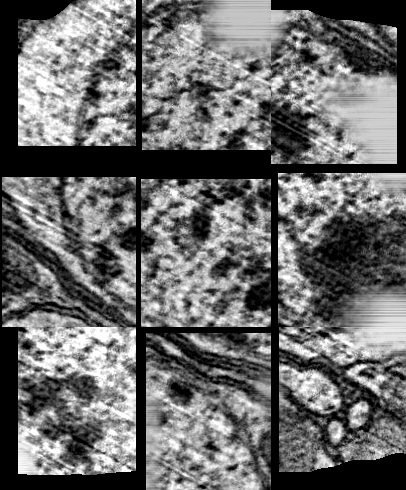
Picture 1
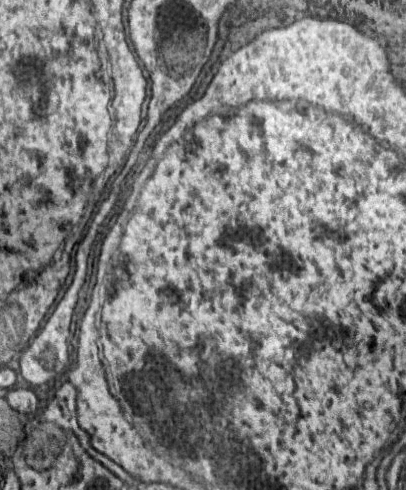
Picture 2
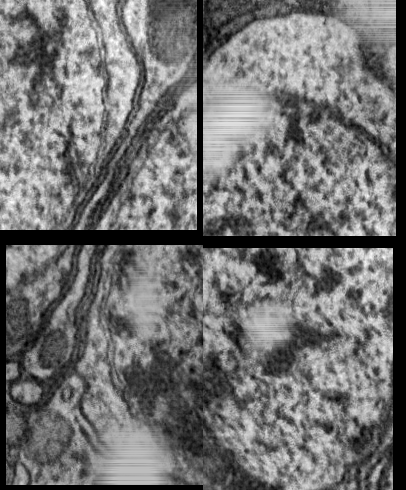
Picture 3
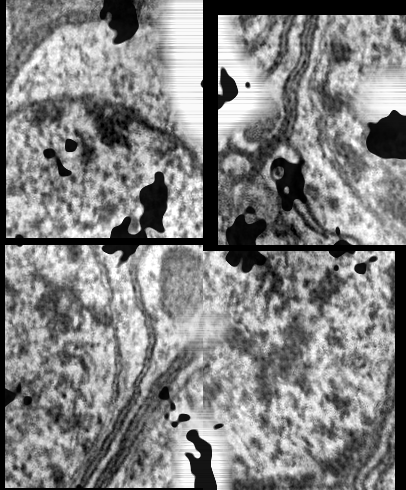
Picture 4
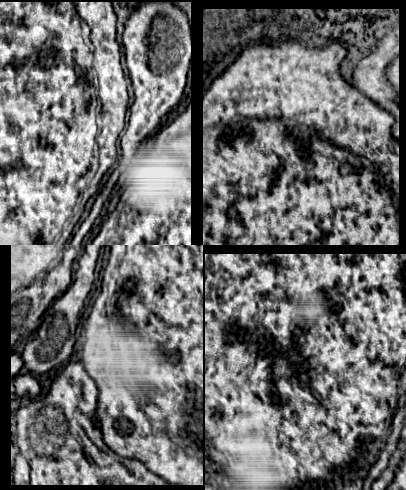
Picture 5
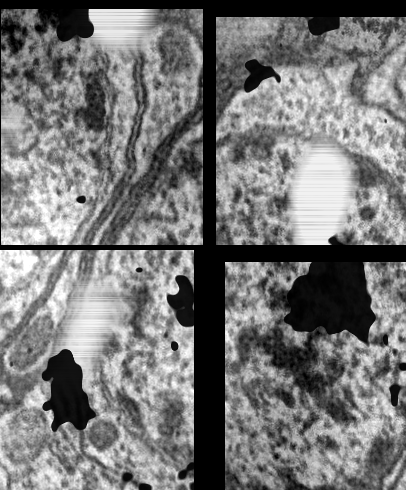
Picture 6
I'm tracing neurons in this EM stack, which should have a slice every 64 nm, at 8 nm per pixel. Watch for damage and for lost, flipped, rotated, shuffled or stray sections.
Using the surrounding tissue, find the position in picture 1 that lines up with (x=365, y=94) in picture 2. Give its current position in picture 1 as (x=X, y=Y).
(x=78, y=57)

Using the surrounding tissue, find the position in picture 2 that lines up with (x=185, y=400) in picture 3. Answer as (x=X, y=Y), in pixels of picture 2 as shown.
(x=179, y=405)

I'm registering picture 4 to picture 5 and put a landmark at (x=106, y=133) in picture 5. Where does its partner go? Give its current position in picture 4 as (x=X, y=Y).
(x=123, y=375)

